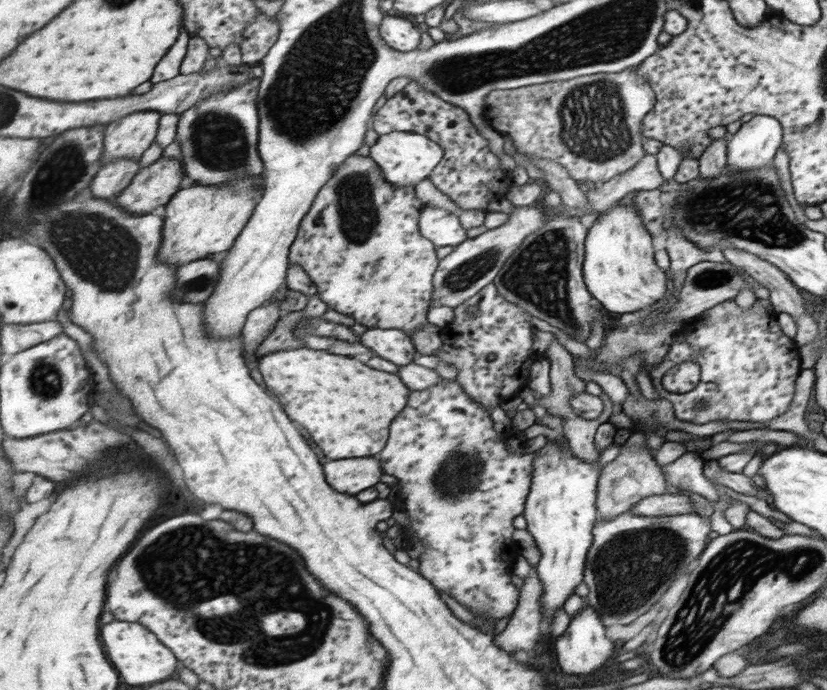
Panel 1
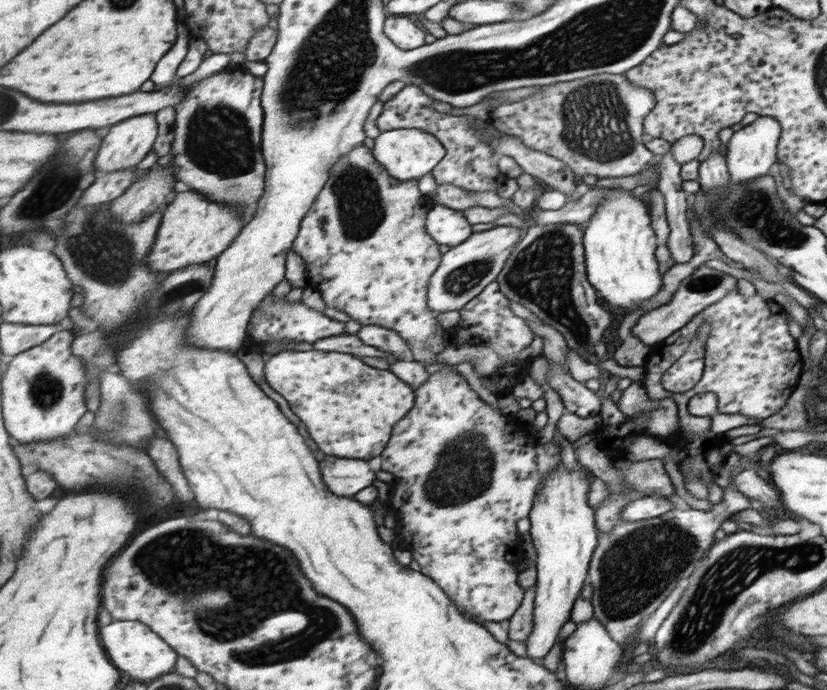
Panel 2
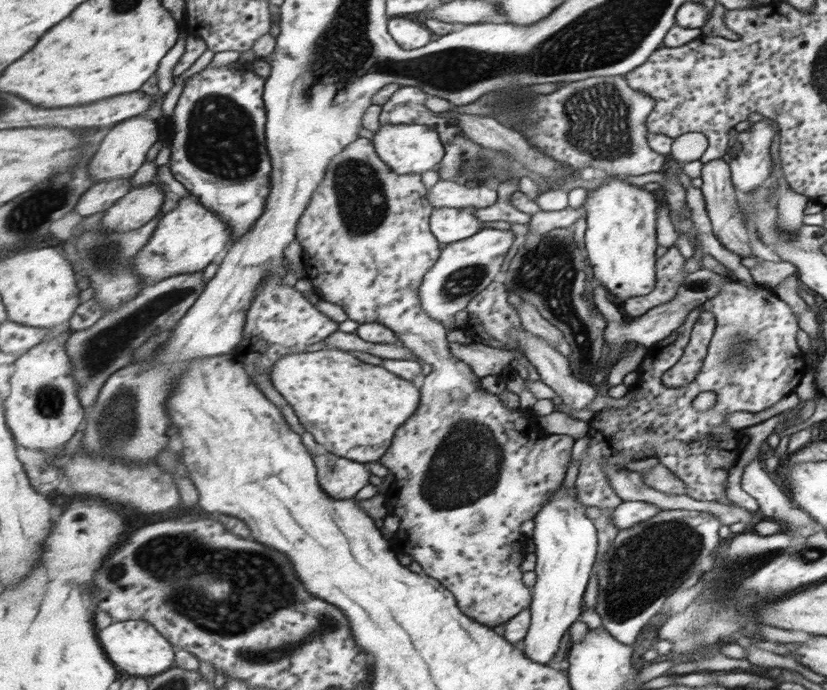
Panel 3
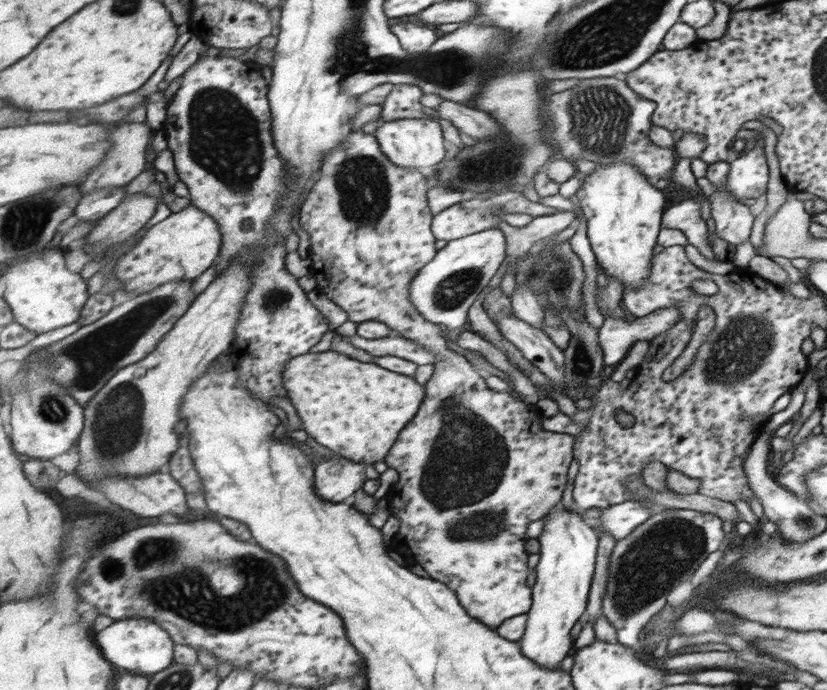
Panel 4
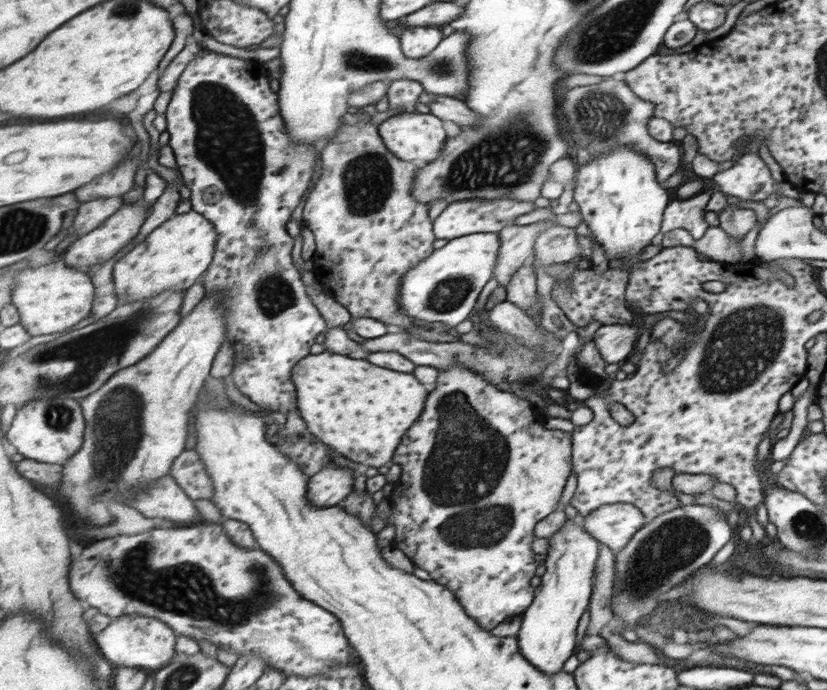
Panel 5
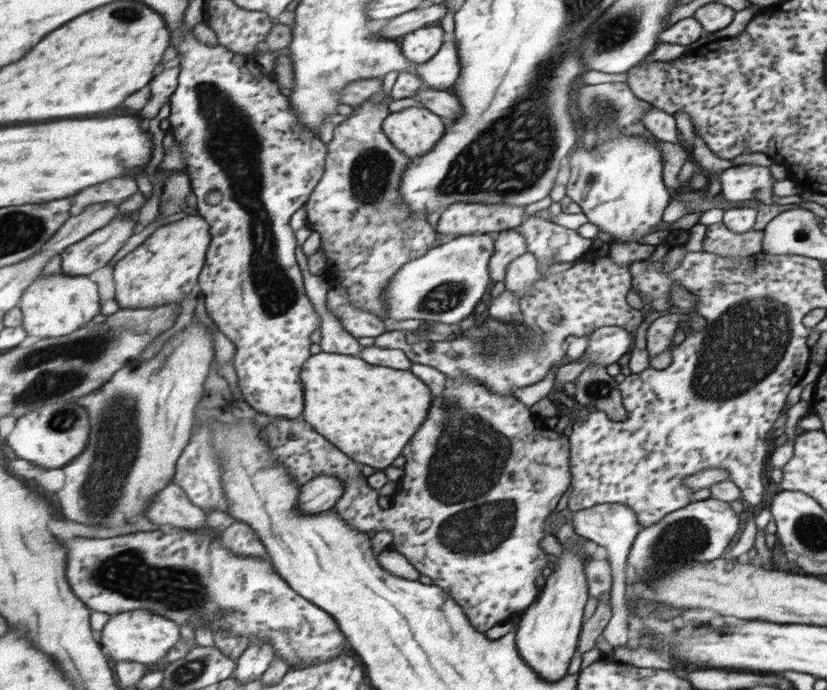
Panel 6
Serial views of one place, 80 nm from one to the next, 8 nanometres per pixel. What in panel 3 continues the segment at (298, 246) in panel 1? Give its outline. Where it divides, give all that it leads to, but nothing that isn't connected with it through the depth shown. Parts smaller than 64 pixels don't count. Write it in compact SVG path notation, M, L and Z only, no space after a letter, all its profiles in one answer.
M359 137L354 143L351 143L341 155L335 156L333 162L327 169L326 179L319 185L315 191L314 198L311 199L310 206L303 213L301 222L298 225L298 234L296 239L301 243L302 249L305 252L307 261L306 271L307 277L310 278L313 289L318 291L323 299L333 304L339 304L345 308L345 312L349 314L349 318L359 324L367 324L371 322L381 322L387 324L387 328L394 330L398 338L409 348L422 363L427 363L432 366L431 373L419 382L422 391L422 402L418 408L419 412L403 426L399 428L399 436L395 436L395 444L391 446L391 452L387 452L387 456L383 456L383 464L394 474L397 484L403 484L403 492L399 492L399 514L400 524L395 533L399 540L399 550L397 553L410 555L424 570L425 574L437 578L441 584L447 584L447 588L451 588L451 592L455 592L455 598L459 600L459 606L463 608L463 612L467 616L471 616L473 620L479 620L481 624L489 627L494 627L499 624L505 624L515 618L522 610L529 609L532 605L532 587L527 587L523 584L523 572L521 572L521 563L525 562L527 556L528 537L521 534L521 524L527 520L534 520L535 515L547 506L547 502L551 500L551 496L555 492L559 492L559 488L563 486L563 480L567 476L567 468L573 454L573 444L575 438L573 436L565 436L565 434L544 434L536 424L537 414L531 415L529 409L521 409L519 407L511 409L503 406L501 398L497 394L491 394L477 383L480 379L477 373L470 364L465 360L455 358L449 350L449 328L441 321L432 319L427 312L423 310L421 296L419 296L419 286L425 278L425 274L431 270L441 256L441 246L439 240L431 233L430 218L434 214L434 205L430 201L430 189L423 182L421 174L399 174L378 155L374 141L369 138Z

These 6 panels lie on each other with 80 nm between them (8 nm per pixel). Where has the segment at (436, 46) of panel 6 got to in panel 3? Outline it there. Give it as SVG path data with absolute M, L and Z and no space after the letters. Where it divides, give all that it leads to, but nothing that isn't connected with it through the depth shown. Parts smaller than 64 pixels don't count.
M393 17L390 20L389 31L394 39L407 50L425 47L431 42L431 30L423 24L407 20L406 17Z

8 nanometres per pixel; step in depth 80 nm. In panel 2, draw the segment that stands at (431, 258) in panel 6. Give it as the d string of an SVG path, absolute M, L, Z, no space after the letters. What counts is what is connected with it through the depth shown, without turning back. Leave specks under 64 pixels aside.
M499 226L490 230L473 233L466 242L459 246L451 246L443 256L441 264L435 270L430 280L430 294L428 301L431 310L439 314L442 312L458 311L483 292L483 288L497 280L499 272L503 270L509 254L515 250L523 236L523 228L515 226Z

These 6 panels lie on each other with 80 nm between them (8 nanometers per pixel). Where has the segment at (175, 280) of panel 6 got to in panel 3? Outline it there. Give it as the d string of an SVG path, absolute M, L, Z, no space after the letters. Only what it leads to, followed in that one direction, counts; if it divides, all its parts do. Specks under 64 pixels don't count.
M188 194L178 201L175 210L159 221L154 235L132 262L132 269L142 276L144 286L154 285L172 276L201 272L229 248L232 230L227 223L222 216Z

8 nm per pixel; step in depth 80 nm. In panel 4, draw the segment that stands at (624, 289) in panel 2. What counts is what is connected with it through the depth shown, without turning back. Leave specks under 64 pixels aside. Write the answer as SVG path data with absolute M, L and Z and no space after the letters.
M618 160L601 165L603 169L582 176L583 184L576 195L587 219L588 237L604 275L616 278L625 288L646 284L651 250L659 232L659 218L665 196L649 186L636 166Z

